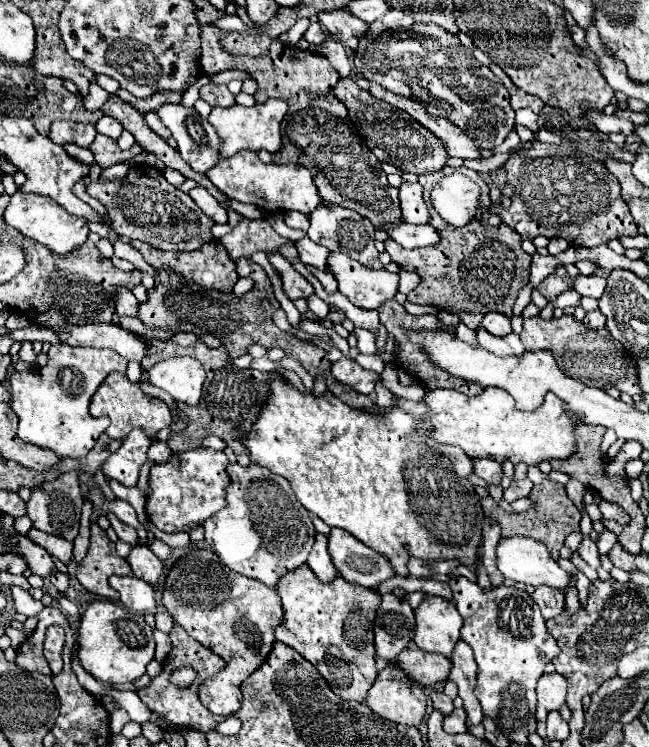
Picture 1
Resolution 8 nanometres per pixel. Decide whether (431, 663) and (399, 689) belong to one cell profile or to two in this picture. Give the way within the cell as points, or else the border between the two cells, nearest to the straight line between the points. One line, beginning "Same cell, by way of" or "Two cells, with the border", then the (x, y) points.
Two cells, with the border (388, 665), (398, 666), (400, 669), (403, 669), (407, 678), (413, 679), (417, 684), (424, 686), (426, 689)

